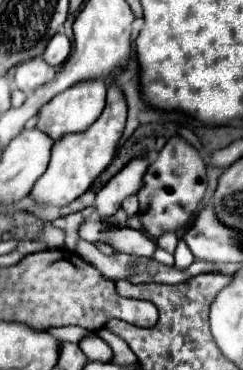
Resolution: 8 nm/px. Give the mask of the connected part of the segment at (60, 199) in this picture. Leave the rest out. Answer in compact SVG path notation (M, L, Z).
M115 77L107 81L107 105L101 117L87 129L75 135L63 135L55 141L51 151L51 161L47 171L37 179L31 197L35 201L51 203L51 205L67 205L75 201L79 195L85 193L85 189L107 169L107 165L113 161L119 139L125 129L127 119L127 101L123 99L123 91L115 87Z

